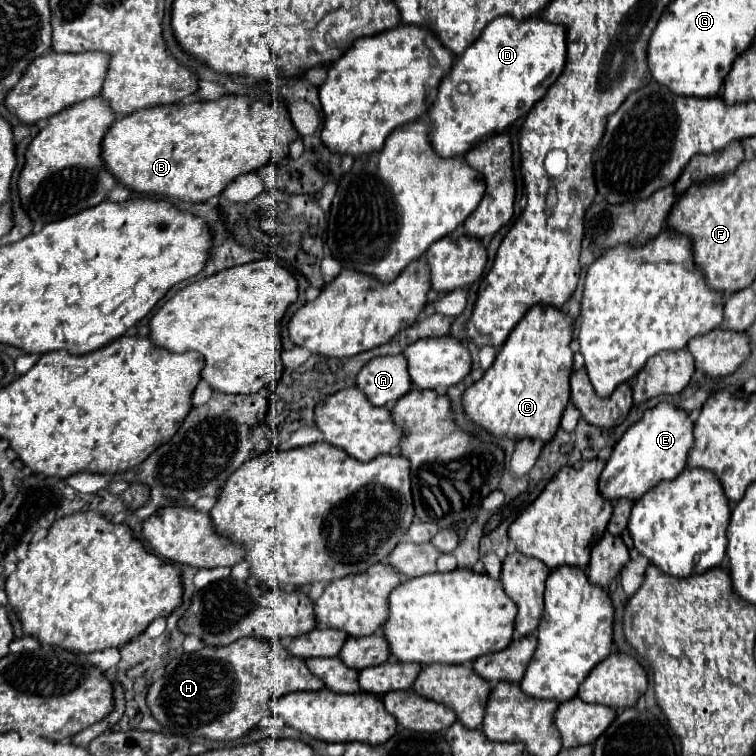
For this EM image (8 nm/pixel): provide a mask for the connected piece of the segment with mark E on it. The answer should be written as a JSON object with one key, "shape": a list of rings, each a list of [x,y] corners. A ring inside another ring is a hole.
{"shape":[[[660,403],[648,409],[644,417],[634,423],[616,443],[598,481],[600,495],[612,503],[620,499],[638,501],[658,481],[670,481],[684,471],[686,455],[692,447],[692,441],[692,421],[688,419],[686,411],[676,409],[668,403]]]}

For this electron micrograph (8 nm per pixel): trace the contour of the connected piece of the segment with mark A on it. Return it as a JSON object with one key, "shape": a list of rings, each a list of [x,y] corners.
{"shape":[[[402,355],[376,357],[356,375],[356,387],[374,407],[388,407],[412,389]]]}

